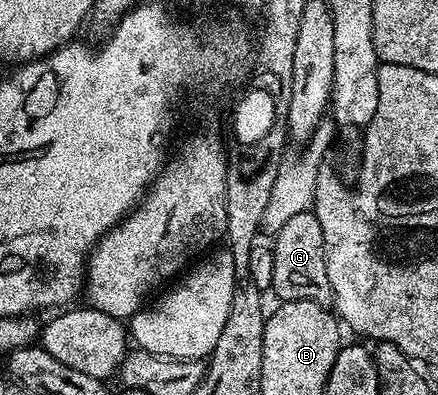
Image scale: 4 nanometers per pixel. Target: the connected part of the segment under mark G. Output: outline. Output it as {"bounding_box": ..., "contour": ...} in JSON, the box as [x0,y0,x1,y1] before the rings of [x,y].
{"bounding_box":[271,210,332,307],"contour":[[[315,210],[297,213],[286,221],[286,225],[274,234],[271,244],[272,256],[274,257],[274,281],[272,282],[271,294],[277,295],[280,301],[314,301],[323,307],[332,307],[332,290],[330,289],[330,273],[326,273],[326,253],[322,241],[322,225],[318,221]]]}

